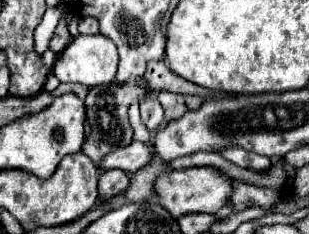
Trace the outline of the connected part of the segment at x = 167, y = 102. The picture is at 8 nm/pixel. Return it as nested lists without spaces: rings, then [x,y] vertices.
[[[161,90],[159,92],[159,102],[161,102],[163,110],[165,110],[165,122],[179,120],[179,116],[183,116],[183,112],[187,112],[187,106],[185,106],[181,94]]]

